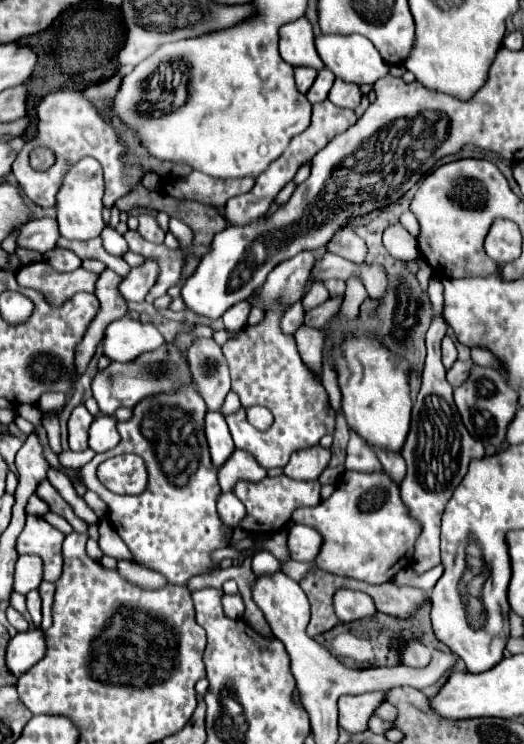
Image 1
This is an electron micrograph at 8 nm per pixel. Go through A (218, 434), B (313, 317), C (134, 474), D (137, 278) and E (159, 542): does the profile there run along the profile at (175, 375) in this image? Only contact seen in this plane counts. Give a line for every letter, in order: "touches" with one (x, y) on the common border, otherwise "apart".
A: apart
B: apart
C: apart
D: apart
E: touches (162, 393)

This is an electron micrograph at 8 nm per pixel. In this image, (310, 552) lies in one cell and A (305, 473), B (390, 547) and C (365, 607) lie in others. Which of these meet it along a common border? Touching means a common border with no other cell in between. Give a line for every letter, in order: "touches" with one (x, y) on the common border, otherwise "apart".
A: apart
B: touches (318, 533)
C: apart

